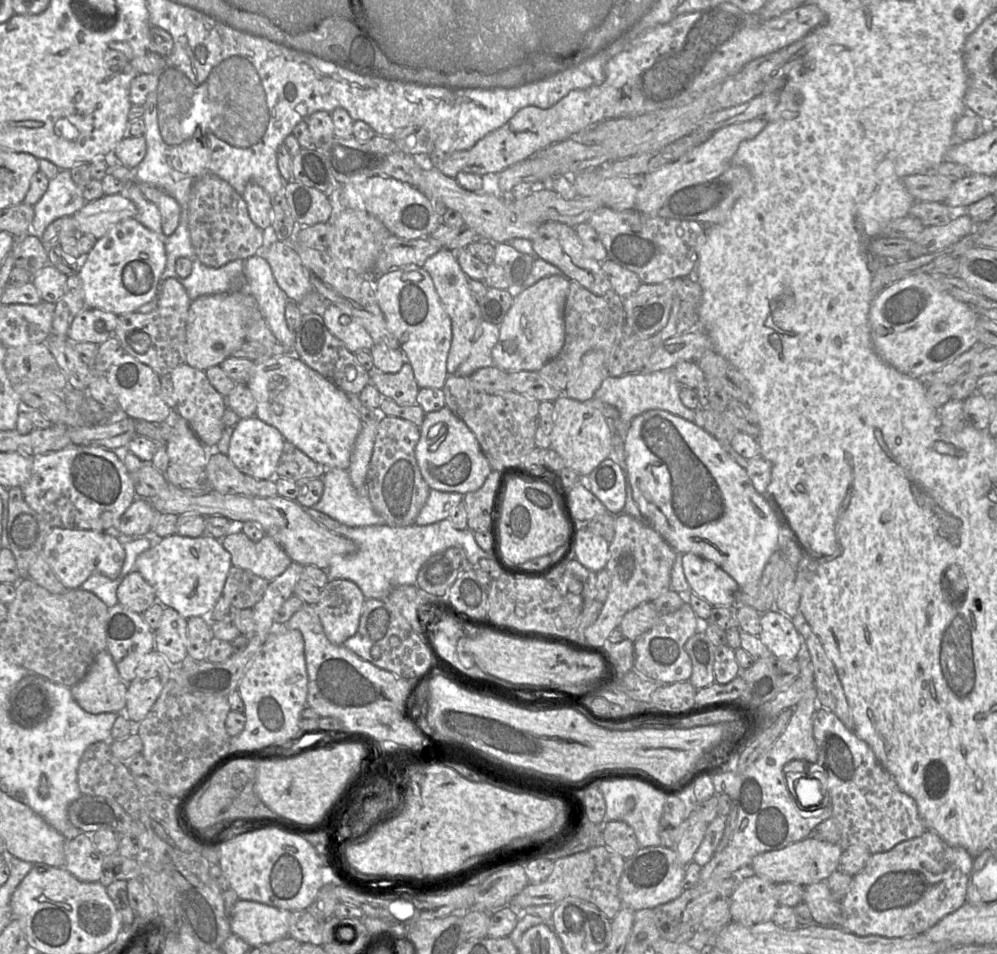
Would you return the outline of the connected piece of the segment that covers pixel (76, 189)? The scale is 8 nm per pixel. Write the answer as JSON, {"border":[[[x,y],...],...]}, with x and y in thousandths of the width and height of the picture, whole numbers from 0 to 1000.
{"border":[[[68,177],[59,178],[57,183],[49,189],[48,197],[40,210],[33,215],[34,227],[29,245],[35,246],[37,249],[42,251],[45,240],[54,231],[64,227],[72,226],[76,221],[86,213],[82,196],[74,192]]]}

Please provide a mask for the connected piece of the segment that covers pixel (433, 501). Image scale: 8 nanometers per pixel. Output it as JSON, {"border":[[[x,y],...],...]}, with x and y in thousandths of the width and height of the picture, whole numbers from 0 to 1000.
{"border":[[[431,513],[426,529],[416,544],[417,550],[429,550],[449,544],[453,534],[463,524],[465,519],[457,516],[444,516]]]}

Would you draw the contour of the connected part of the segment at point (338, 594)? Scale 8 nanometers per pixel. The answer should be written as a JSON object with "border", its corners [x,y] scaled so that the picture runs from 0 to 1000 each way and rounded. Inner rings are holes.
{"border":[[[347,607],[330,608],[322,617],[321,629],[314,635],[326,666],[332,674],[344,676],[349,669],[358,662],[366,629],[361,616],[355,610]]]}

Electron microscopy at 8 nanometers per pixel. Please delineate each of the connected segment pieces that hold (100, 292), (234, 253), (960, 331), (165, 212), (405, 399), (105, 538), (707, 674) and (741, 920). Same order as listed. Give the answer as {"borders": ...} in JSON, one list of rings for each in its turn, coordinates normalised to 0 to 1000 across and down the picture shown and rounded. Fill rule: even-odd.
{"borders":[[[[126,229],[97,251],[78,284],[85,320],[118,330],[136,326],[157,311],[166,277],[163,254],[135,229]]],[[[205,182],[192,196],[189,240],[200,274],[210,280],[220,280],[238,271],[246,273],[256,267],[264,256],[264,240],[251,230],[243,204],[215,182]]],[[[931,286],[912,288],[881,305],[871,329],[881,372],[904,391],[920,397],[930,396],[980,361],[982,334],[974,320],[940,303]]],[[[138,192],[142,204],[153,212],[161,225],[162,242],[165,246],[173,245],[180,235],[182,217],[179,212],[161,198],[146,192]]],[[[407,378],[397,391],[372,388],[371,399],[384,416],[392,417],[400,425],[417,423],[420,405],[415,396],[412,383]]],[[[52,553],[45,565],[42,581],[67,617],[81,616],[88,605],[95,601],[116,607],[125,587],[125,577],[114,561],[82,555]]],[[[699,662],[687,674],[687,681],[694,695],[691,715],[700,723],[717,715],[716,694],[718,677],[707,662]]],[[[744,916],[744,920],[730,941],[734,966],[748,971],[773,965],[782,949],[777,941],[777,927],[769,921],[753,916]]]]}

